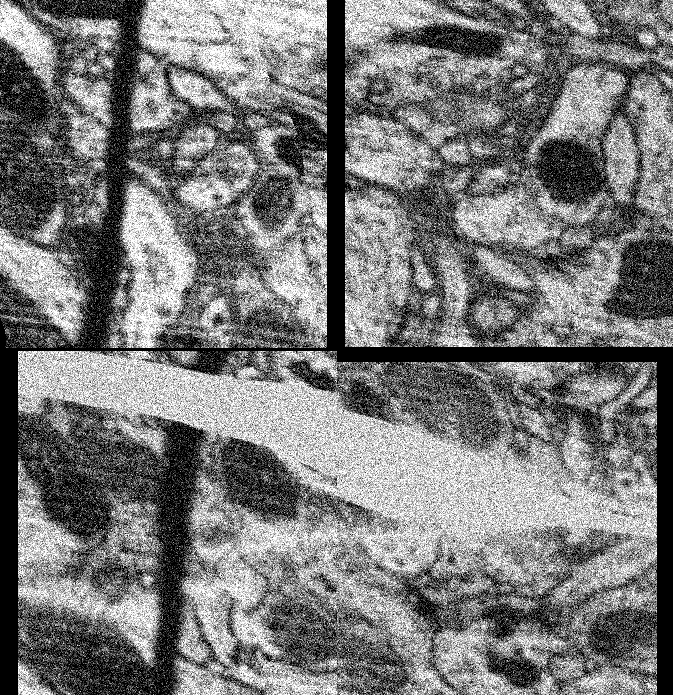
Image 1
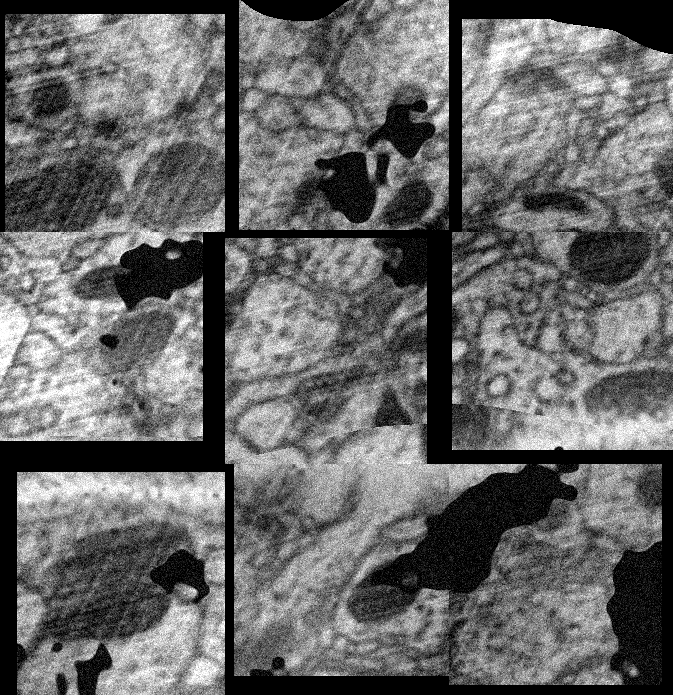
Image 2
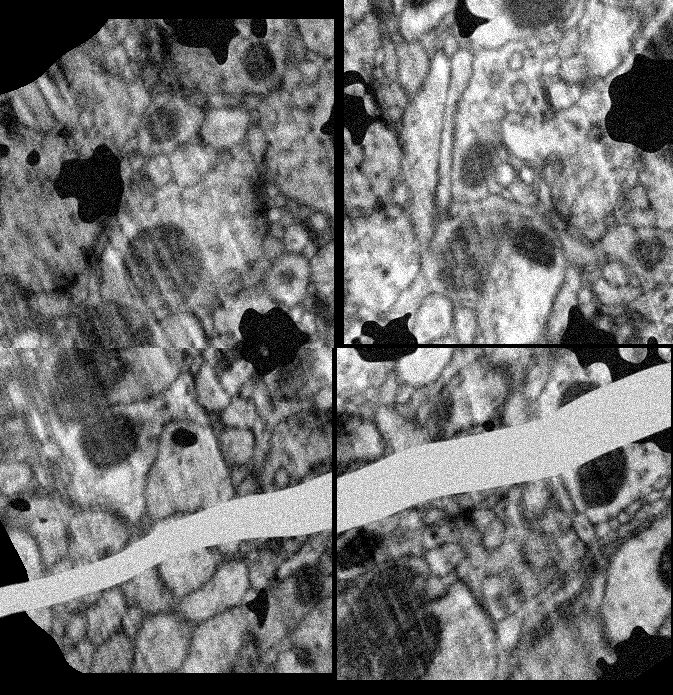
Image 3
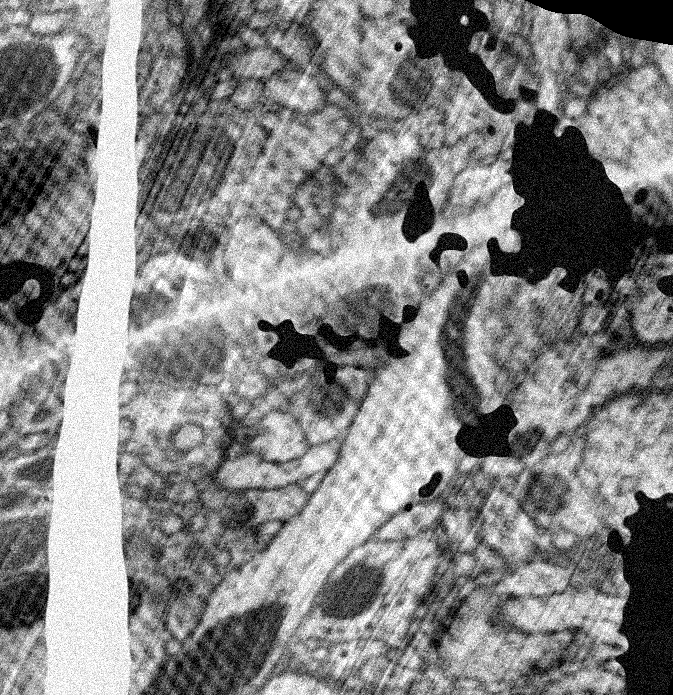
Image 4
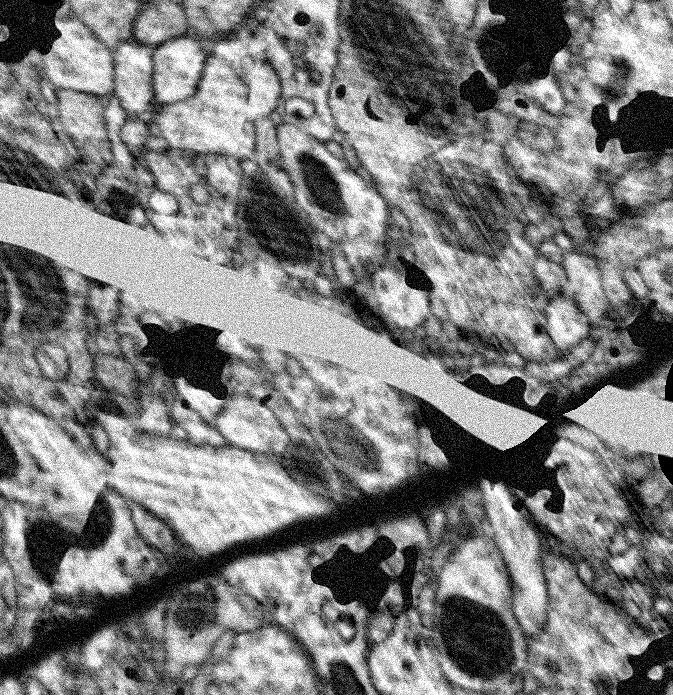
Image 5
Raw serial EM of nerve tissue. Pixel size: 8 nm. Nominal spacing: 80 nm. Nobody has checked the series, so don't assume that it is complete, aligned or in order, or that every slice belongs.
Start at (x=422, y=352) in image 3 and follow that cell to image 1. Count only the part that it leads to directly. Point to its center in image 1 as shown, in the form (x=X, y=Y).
(x=240, y=588)

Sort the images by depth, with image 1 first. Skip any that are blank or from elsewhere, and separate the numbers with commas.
1, 4, 5, 2, 3

